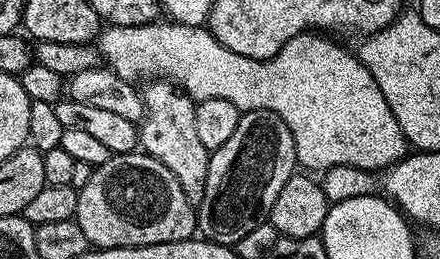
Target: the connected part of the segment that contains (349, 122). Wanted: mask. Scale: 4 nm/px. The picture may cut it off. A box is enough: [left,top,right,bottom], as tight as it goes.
[96,19,408,171]

